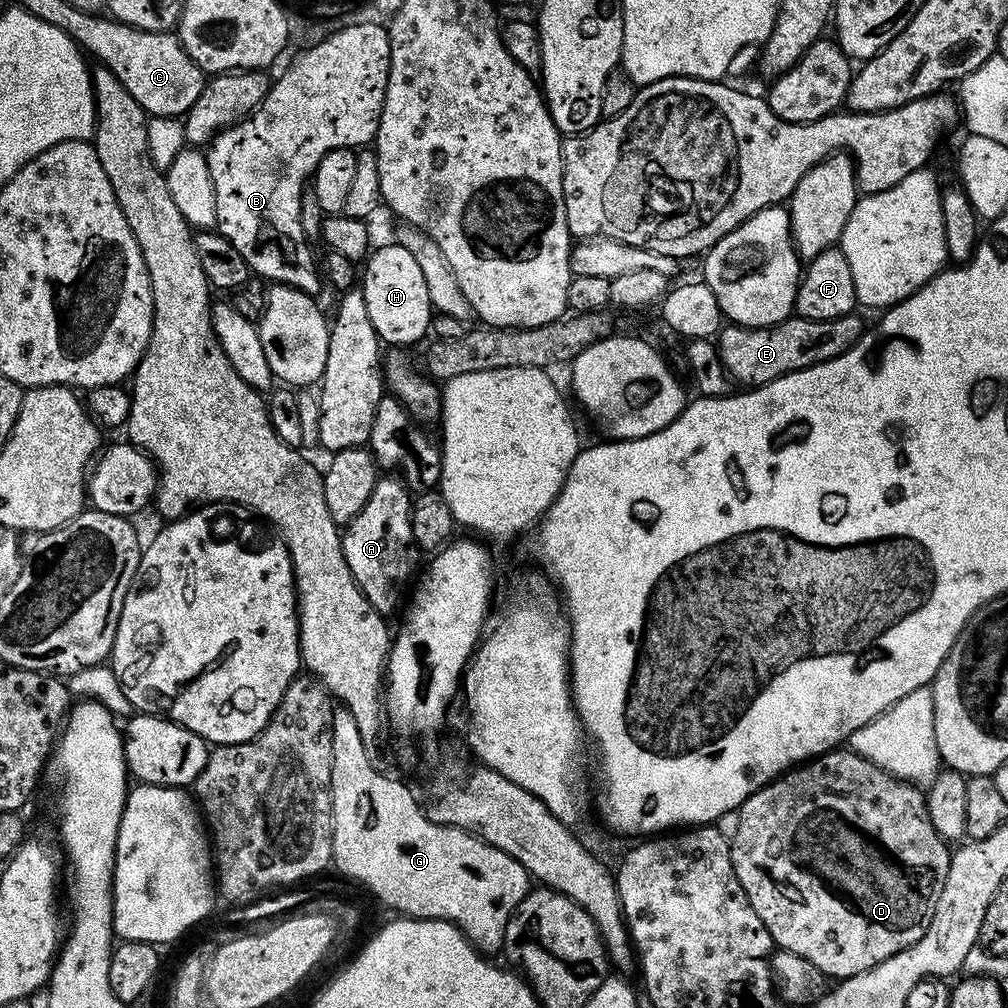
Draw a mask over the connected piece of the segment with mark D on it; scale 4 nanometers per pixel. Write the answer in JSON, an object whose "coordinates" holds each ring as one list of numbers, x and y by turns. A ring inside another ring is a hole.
{"coordinates":[[851,750,825,752,823,756,788,769,783,776,777,776,775,780,763,784,757,792,750,794,750,798,746,798,746,802,738,809,738,826,730,838,730,847,734,874,738,874,738,882,742,890,746,890,750,906,754,906,754,914,758,914,766,930,770,930,773,945,777,949,806,958,811,964,818,966,825,977,836,976,837,981,862,974,878,966,878,962,886,962,886,958,906,950,914,942,918,942,922,934,926,934,934,918,934,906,938,906,938,894,942,894,942,886,946,882,946,874,952,861,949,845,939,836,928,817,925,793,917,785,892,776,874,762]]}

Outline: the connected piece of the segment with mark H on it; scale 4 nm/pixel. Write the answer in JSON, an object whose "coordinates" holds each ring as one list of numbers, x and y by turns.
{"coordinates":[[389,242,385,248,380,248,367,257,366,263,362,268,362,289,366,302,366,312,369,320,373,324,379,339,388,346,408,346,404,344,416,344,428,332,428,327,432,324,434,309,430,302,430,294,426,290,426,281,422,279,422,270,415,260,414,254,406,250,401,244]]}

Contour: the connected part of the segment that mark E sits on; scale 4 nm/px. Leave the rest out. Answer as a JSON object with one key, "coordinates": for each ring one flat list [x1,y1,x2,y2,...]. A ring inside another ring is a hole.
{"coordinates":[[853,314,833,320,807,320,793,315,772,328,742,328,739,324,728,322,715,337,715,348,726,372,737,385,761,388,786,374,806,370,853,348,866,331,866,324,858,316]]}

